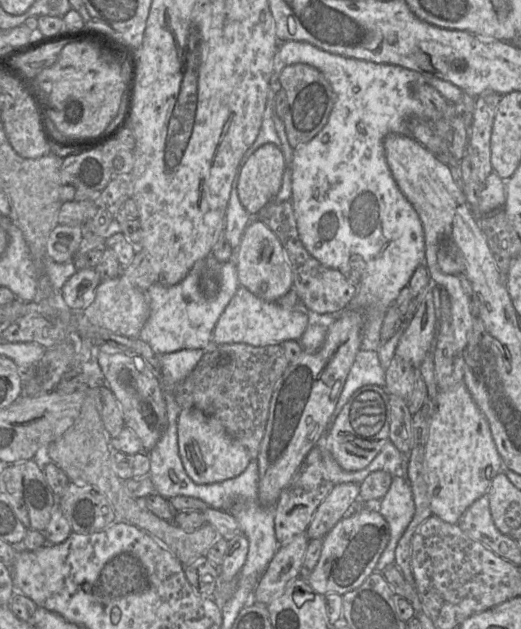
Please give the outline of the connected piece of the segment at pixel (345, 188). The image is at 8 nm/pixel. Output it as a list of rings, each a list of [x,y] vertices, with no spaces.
[[[289,40],[289,41],[281,42],[279,44],[279,46],[278,46],[278,51],[279,51],[280,57],[281,57],[282,61],[284,62],[285,65],[292,65],[292,64],[296,64],[296,63],[304,63],[304,64],[308,64],[308,65],[311,65],[311,66],[317,68],[324,75],[324,77],[327,79],[327,81],[331,84],[331,87],[332,87],[333,92],[335,94],[335,103],[334,103],[334,106],[333,106],[332,111],[330,113],[329,119],[328,119],[326,125],[324,126],[324,128],[313,139],[311,139],[309,142],[301,144],[300,146],[293,149],[292,197],[291,197],[290,201],[292,202],[293,207],[294,207],[295,217],[296,217],[296,221],[297,221],[297,229],[298,229],[300,239],[301,239],[304,247],[307,249],[307,251],[314,258],[316,258],[321,264],[323,264],[324,266],[326,266],[328,268],[337,269],[337,270],[340,269],[340,268],[354,268],[360,273],[360,276],[361,276],[360,277],[360,282],[356,286],[357,287],[356,294],[355,294],[355,296],[353,297],[353,299],[351,300],[351,302],[349,303],[349,305],[346,308],[346,309],[350,309],[350,310],[359,310],[364,315],[364,325],[363,325],[363,330],[362,330],[361,350],[359,350],[357,355],[356,355],[355,361],[354,361],[354,363],[353,363],[353,365],[352,365],[352,367],[350,369],[350,372],[349,372],[349,374],[347,376],[347,379],[345,381],[343,390],[342,390],[342,392],[340,394],[338,402],[336,404],[336,407],[335,407],[335,409],[334,409],[334,411],[333,411],[333,413],[332,413],[332,415],[331,415],[331,417],[330,417],[330,419],[328,421],[328,424],[326,426],[326,429],[325,429],[324,433],[322,434],[320,439],[317,441],[316,446],[318,446],[320,448],[320,450],[321,450],[324,466],[326,468],[326,471],[328,473],[328,476],[329,476],[331,482],[333,482],[334,485],[341,484],[341,483],[347,483],[347,482],[355,482],[355,483],[361,484],[364,481],[364,479],[370,473],[372,473],[374,471],[378,471],[378,470],[385,471],[385,472],[387,472],[387,473],[389,473],[389,474],[391,474],[393,476],[392,477],[392,483],[391,483],[390,488],[389,488],[388,492],[386,493],[386,495],[379,502],[377,502],[376,504],[368,505],[368,506],[374,506],[377,509],[377,511],[388,522],[389,528],[390,528],[390,540],[389,540],[389,543],[388,543],[387,547],[385,548],[384,552],[382,553],[382,555],[380,556],[379,561],[378,561],[377,566],[376,566],[376,571],[380,572],[386,566],[394,564],[394,562],[395,562],[395,549],[397,547],[397,544],[398,544],[400,538],[402,537],[403,533],[405,532],[407,526],[409,525],[410,521],[412,520],[413,515],[415,513],[415,504],[414,504],[414,500],[413,500],[412,490],[411,490],[409,481],[404,476],[404,473],[405,473],[405,455],[402,454],[398,450],[398,448],[392,443],[391,440],[389,440],[383,446],[380,453],[372,460],[372,462],[366,468],[364,468],[362,470],[359,470],[359,471],[350,472],[350,471],[344,470],[338,464],[338,462],[334,459],[334,457],[332,456],[332,454],[329,452],[329,450],[327,448],[326,441],[327,441],[328,434],[329,434],[329,432],[331,430],[331,427],[333,426],[333,423],[334,423],[335,419],[337,418],[337,416],[339,415],[339,413],[341,412],[341,410],[343,409],[345,404],[348,402],[350,397],[357,390],[359,390],[361,387],[366,386],[366,385],[377,385],[379,387],[386,387],[386,378],[385,378],[386,370],[384,370],[384,368],[381,366],[380,361],[379,361],[379,355],[377,353],[378,349],[382,345],[382,341],[381,341],[381,337],[380,337],[381,327],[382,327],[383,321],[385,319],[385,316],[386,316],[386,313],[387,313],[389,307],[391,305],[393,305],[393,303],[395,302],[396,298],[398,297],[400,291],[401,291],[401,289],[403,289],[404,287],[406,287],[409,284],[409,281],[410,281],[412,275],[414,274],[415,270],[417,269],[417,267],[419,267],[422,264],[425,264],[425,237],[424,237],[423,225],[421,223],[421,220],[419,218],[418,213],[416,212],[416,210],[414,209],[412,204],[408,201],[408,199],[405,197],[405,195],[402,193],[402,191],[398,187],[395,179],[392,176],[392,173],[390,171],[390,168],[389,168],[389,166],[387,164],[386,157],[385,157],[384,145],[383,145],[384,139],[385,139],[385,137],[387,135],[389,135],[391,133],[409,134],[408,133],[407,122],[408,122],[409,119],[411,119],[413,117],[416,117],[416,118],[419,118],[419,119],[430,122],[429,117],[428,117],[428,115],[426,113],[426,109],[424,108],[422,103],[418,99],[416,99],[412,94],[411,90],[412,90],[412,87],[413,87],[414,84],[428,84],[428,85],[432,86],[447,101],[449,101],[451,104],[460,103],[465,95],[464,95],[463,91],[460,88],[458,88],[457,86],[453,85],[452,83],[450,83],[448,81],[442,80],[442,79],[440,79],[440,78],[438,78],[438,77],[436,77],[436,76],[434,76],[434,75],[432,75],[430,73],[421,73],[421,72],[410,70],[410,69],[404,68],[402,66],[398,66],[398,65],[385,64],[385,63],[374,63],[374,62],[369,62],[369,61],[365,61],[365,60],[359,60],[359,59],[344,57],[344,56],[341,56],[341,55],[337,55],[337,54],[333,54],[333,53],[329,53],[327,51],[324,51],[324,50],[322,50],[320,48],[317,48],[316,46],[314,46],[314,45],[308,43],[308,42],[295,41],[295,40]]]

